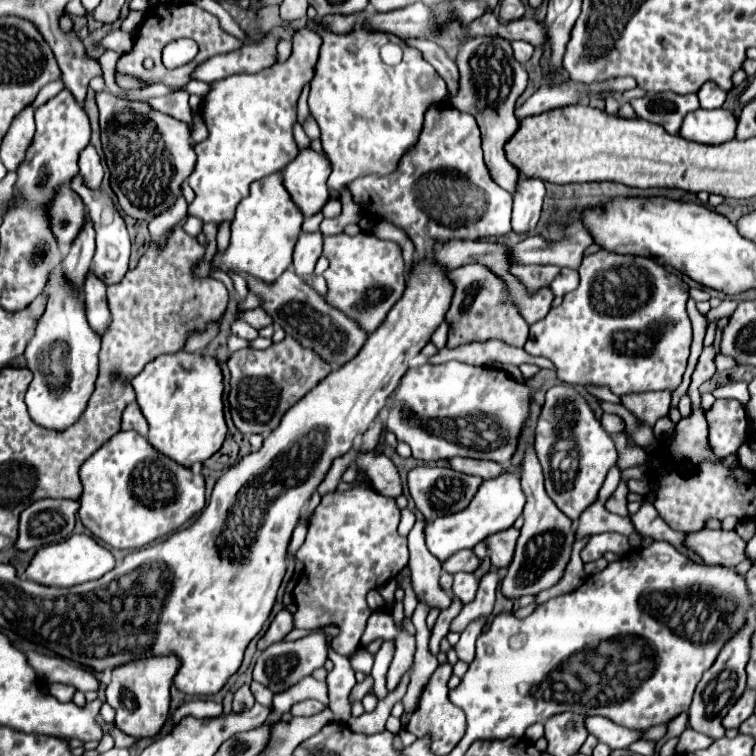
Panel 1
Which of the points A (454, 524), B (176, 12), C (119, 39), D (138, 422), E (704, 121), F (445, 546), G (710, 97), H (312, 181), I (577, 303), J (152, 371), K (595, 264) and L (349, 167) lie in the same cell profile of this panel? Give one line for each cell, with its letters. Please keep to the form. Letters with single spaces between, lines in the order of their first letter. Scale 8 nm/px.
A F
B
C
D
E
G
H
I K
J
L

